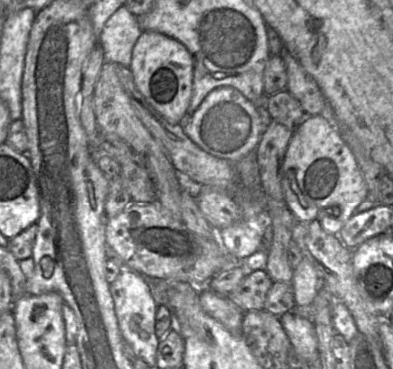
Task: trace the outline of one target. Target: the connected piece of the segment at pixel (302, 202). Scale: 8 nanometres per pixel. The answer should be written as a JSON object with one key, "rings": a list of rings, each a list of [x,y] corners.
{"rings":[[[321,114],[305,116],[295,127],[282,163],[281,186],[285,203],[296,219],[317,221],[326,233],[332,235],[338,235],[358,205],[368,196],[368,187],[350,147],[337,126],[331,126]]]}

